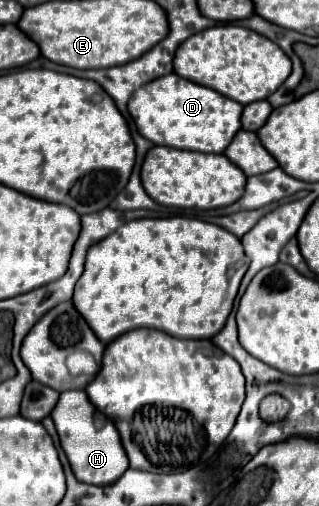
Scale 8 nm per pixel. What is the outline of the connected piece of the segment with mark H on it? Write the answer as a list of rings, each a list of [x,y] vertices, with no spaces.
[[[86,391],[60,393],[60,401],[52,411],[52,419],[60,435],[60,445],[78,481],[90,485],[110,485],[118,481],[130,467],[124,447],[120,445],[120,435],[116,433],[116,427],[88,401]]]

